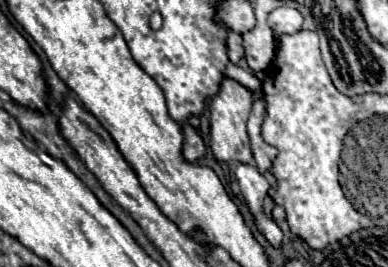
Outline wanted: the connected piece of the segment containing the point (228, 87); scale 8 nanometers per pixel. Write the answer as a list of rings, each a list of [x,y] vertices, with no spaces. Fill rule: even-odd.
[[[224,78],[220,82],[218,94],[210,102],[210,148],[216,156],[216,160],[226,160],[226,162],[254,162],[252,152],[250,152],[250,142],[246,134],[246,120],[250,114],[254,102],[254,94],[238,84],[236,80]]]

